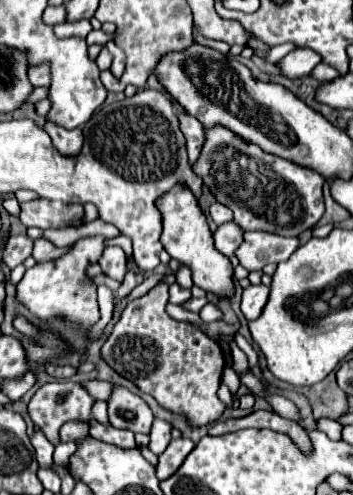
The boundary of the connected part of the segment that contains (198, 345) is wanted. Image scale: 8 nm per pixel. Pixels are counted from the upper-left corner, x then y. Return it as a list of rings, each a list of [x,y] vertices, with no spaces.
[[[158,283],[144,297],[126,305],[102,347],[102,357],[116,373],[130,379],[140,391],[150,393],[164,409],[186,417],[194,427],[208,425],[218,421],[226,409],[216,395],[224,371],[224,353],[218,341],[166,313],[168,287],[168,283]]]

